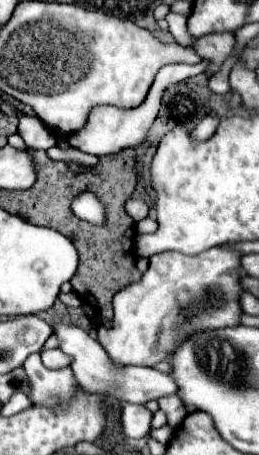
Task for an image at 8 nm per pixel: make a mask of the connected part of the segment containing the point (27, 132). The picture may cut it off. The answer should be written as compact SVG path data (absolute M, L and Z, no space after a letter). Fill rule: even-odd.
M22 115L18 133L26 141L26 145L32 149L46 151L56 145L56 137L52 135L52 131L44 123L40 123L40 119L36 115Z

